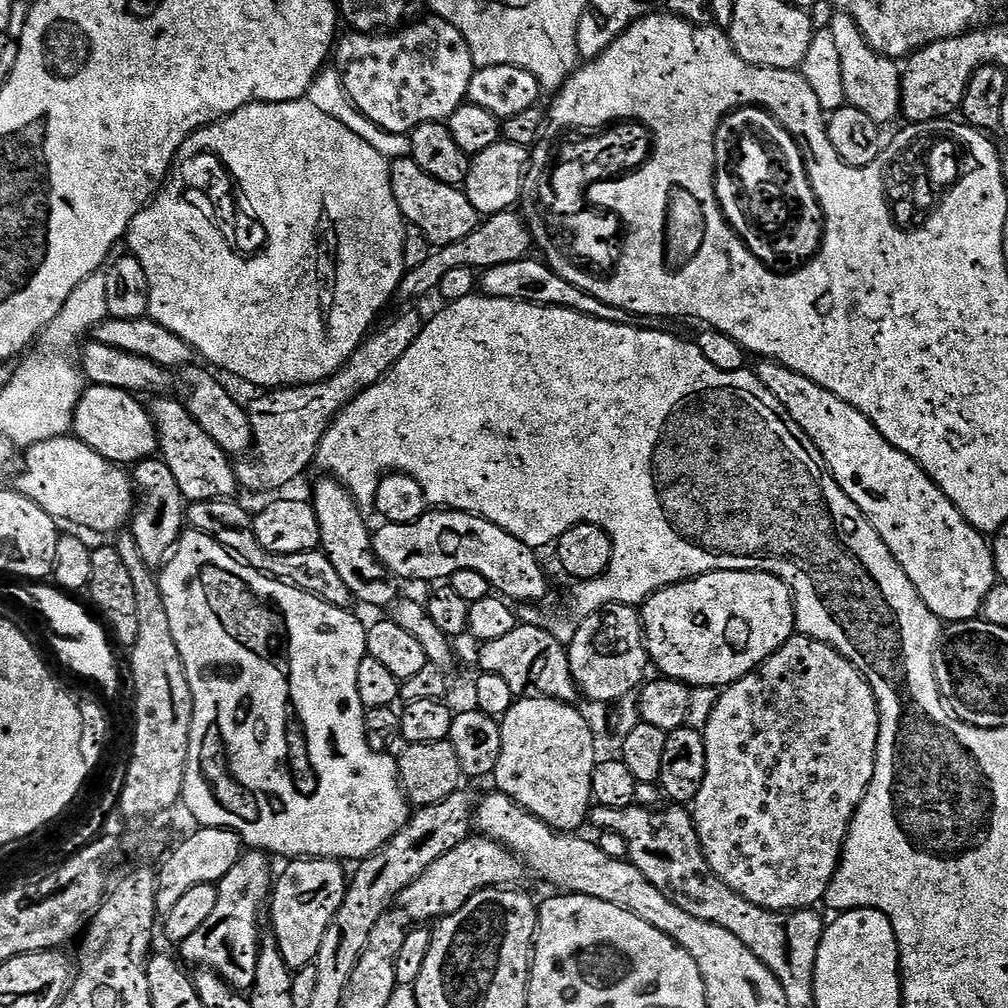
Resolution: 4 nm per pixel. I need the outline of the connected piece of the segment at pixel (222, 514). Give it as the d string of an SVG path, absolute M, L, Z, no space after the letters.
M232 498L222 500L198 500L189 503L186 508L186 520L195 531L214 538L222 547L227 548L236 559L241 560L246 566L263 572L266 576L274 576L286 584L292 584L304 592L314 594L326 602L339 608L351 609L354 601L350 590L346 590L346 582L330 566L330 558L322 550L306 550L298 554L274 554L266 550L256 540L251 530L252 516L244 513Z

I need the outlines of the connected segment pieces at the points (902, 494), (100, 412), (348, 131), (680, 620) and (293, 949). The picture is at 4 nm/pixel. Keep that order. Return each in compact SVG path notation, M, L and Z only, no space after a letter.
M757 364L760 365L755 365L754 371L762 386L766 386L766 390L770 390L770 394L774 394L774 398L778 398L782 406L786 406L786 414L790 414L790 418L794 418L794 422L798 422L801 430L808 435L810 442L818 446L824 459L824 467L831 472L838 486L850 498L850 502L854 502L854 506L862 510L870 526L878 530L882 542L886 542L890 554L894 554L898 566L902 566L906 578L910 578L928 609L940 621L948 624L977 619L983 613L986 596L998 583L996 558L992 554L989 541L984 541L987 540L985 533L970 526L970 522L966 522L954 502L950 502L950 498L946 498L946 494L942 494L937 484L921 470L918 462L902 454L902 450L890 446L890 442L886 442L886 438L878 434L874 422L866 418L866 414L842 402L842 398L818 386L818 382L810 382L810 378L802 378L802 374L794 374L794 370L784 368L781 364Z
M92 384L85 387L76 406L76 413L72 418L72 432L76 439L81 440L90 450L102 454L111 464L121 466L135 466L139 460L150 460L157 455L158 441L156 438L156 422L147 407L139 404L137 397L126 390L118 390L114 386L98 386Z
M332 66L325 67L317 74L303 100L277 104L253 102L215 124L199 128L177 150L176 163L172 165L164 187L128 224L127 251L135 260L142 262L142 270L146 270L146 282L150 282L148 316L166 326L166 330L178 334L178 338L185 340L201 357L205 356L213 369L221 368L253 384L256 390L316 384L319 380L330 378L344 367L350 354L354 354L366 333L377 323L384 303L397 295L400 277L406 271L406 221L398 210L398 202L394 202L394 192L390 186L390 162L405 159L411 150L412 142L408 136L395 136L374 126L370 118L354 107L342 86L340 73Z
M707 572L705 576L698 576L691 580L683 580L680 584L672 584L669 588L658 590L653 596L648 597L642 605L642 619L644 621L644 642L648 645L648 658L661 677L670 680L680 680L693 689L698 687L712 687L723 689L735 680L742 679L756 669L767 656L775 654L797 631L796 603L792 600L792 592L774 574L769 572Z
M292 858L287 861L284 873L275 877L272 885L272 895L270 905L272 904L272 928L271 935L276 938L276 945L286 958L286 966L293 970L305 968L316 963L318 958L318 949L322 946L322 937L326 930L330 930L330 922L334 922L334 914L342 906L342 902L348 893L349 877L344 876L345 865L339 860L322 860L319 858Z

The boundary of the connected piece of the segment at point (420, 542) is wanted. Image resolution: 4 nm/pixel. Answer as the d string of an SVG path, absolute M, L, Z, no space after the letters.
M429 510L412 524L381 525L372 532L372 554L387 572L401 581L444 582L458 570L478 570L486 578L489 589L512 602L540 602L548 592L534 549L486 518L469 512Z

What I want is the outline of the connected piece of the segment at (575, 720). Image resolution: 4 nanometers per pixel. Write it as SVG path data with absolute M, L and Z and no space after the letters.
M528 694L517 699L500 720L502 754L498 758L494 781L496 780L495 787L499 792L506 794L525 812L534 814L558 832L575 833L583 826L584 820L586 824L594 804L592 775L598 755L596 756L596 740L592 737L592 728L588 725L587 718L572 707L576 706L539 694Z

